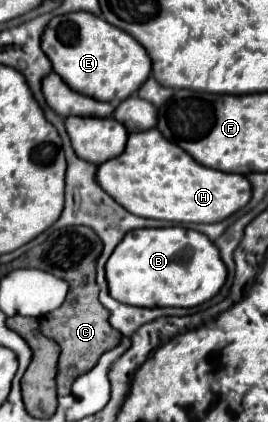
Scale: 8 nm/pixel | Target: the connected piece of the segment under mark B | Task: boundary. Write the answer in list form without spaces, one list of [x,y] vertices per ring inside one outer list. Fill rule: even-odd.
[[[184,227],[134,229],[116,245],[106,263],[106,281],[116,301],[136,307],[196,307],[212,299],[226,281],[226,265],[216,245]]]

